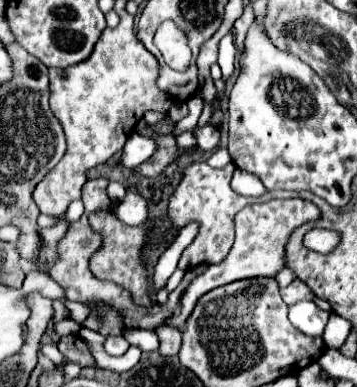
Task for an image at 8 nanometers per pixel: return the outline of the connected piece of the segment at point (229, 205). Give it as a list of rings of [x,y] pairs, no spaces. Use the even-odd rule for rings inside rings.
[[[193,162],[191,166],[185,168],[185,174],[183,174],[183,180],[181,184],[177,186],[177,190],[173,192],[171,200],[169,200],[169,218],[173,222],[175,228],[183,228],[189,220],[197,220],[201,224],[199,228],[199,234],[197,238],[185,248],[181,260],[179,260],[179,268],[183,270],[189,270],[189,268],[195,268],[199,266],[201,262],[211,262],[211,264],[217,264],[221,262],[231,246],[233,246],[233,236],[235,236],[235,230],[233,230],[233,218],[235,214],[245,208],[247,204],[255,204],[255,202],[267,202],[267,200],[273,200],[273,198],[305,198],[311,196],[309,192],[285,192],[285,190],[279,190],[279,192],[267,192],[259,198],[249,198],[249,196],[241,196],[237,192],[233,192],[231,188],[231,176],[233,176],[233,170],[235,166],[229,164],[227,168],[223,170],[215,170],[211,166],[207,166],[205,162]]]

